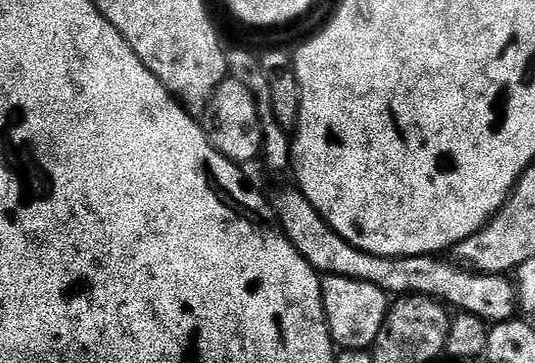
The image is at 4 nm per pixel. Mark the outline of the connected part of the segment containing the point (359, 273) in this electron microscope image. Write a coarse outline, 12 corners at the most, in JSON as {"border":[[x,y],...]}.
{"border":[[296,187],[277,224],[319,275],[432,297],[490,325],[518,287],[438,255],[385,257],[340,236]]}

